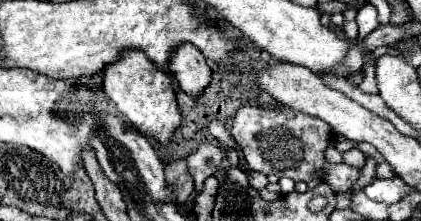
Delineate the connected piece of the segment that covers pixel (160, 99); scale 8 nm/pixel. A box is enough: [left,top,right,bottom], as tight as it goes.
[102,50,182,144]

